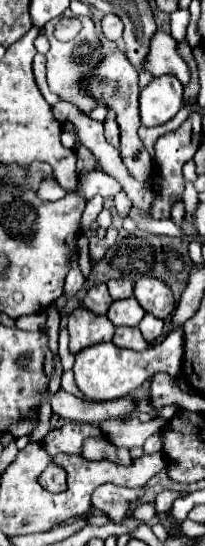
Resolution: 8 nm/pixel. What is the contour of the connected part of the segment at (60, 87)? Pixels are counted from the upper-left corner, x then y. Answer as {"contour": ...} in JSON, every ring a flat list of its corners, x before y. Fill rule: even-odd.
{"contour":[[80,16,78,18,82,22,82,30,80,34,70,40,70,42,60,42,52,36,52,28,48,28,48,24,44,26,44,34,46,38,50,40,50,50,46,54,46,68,48,68,48,86,52,92,56,92,62,100,74,104,82,114,90,114,98,102,96,98,92,98,88,92,86,92,86,78,94,74,94,70,98,68,98,64,102,62,104,54,102,54,102,42,98,38,98,32,96,32,96,26,90,18,86,16]]}

